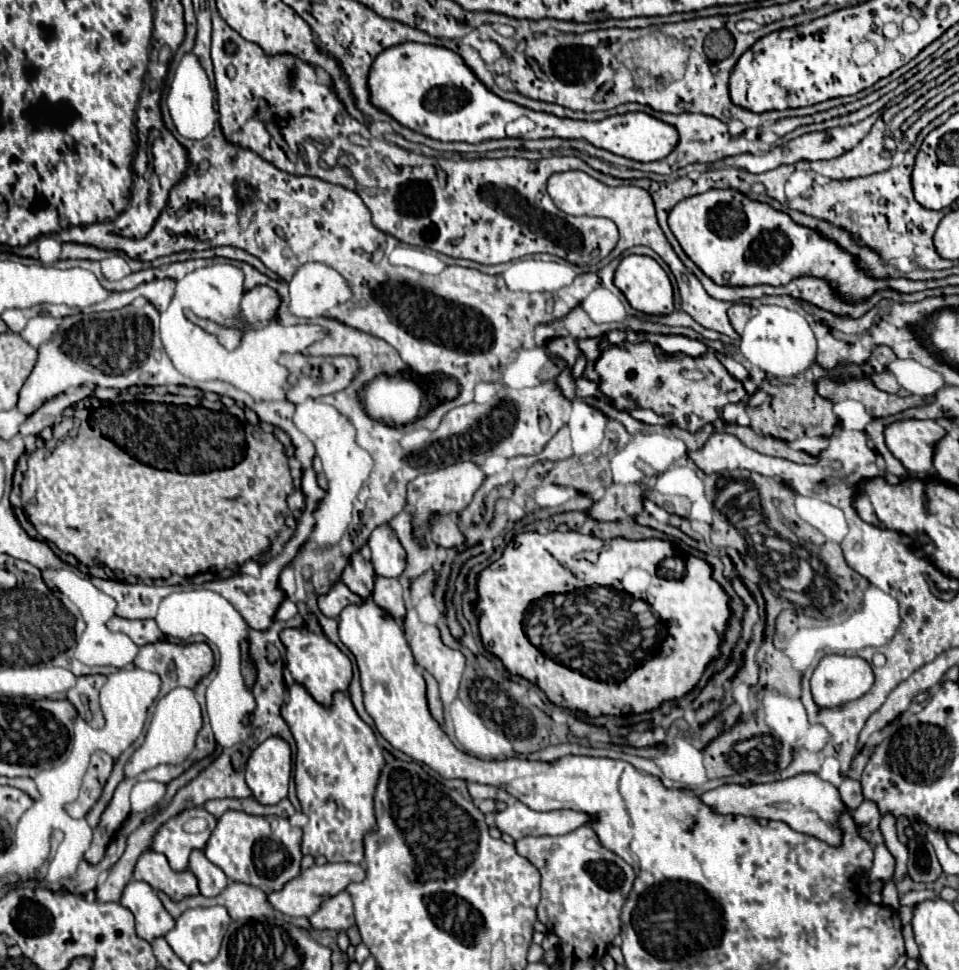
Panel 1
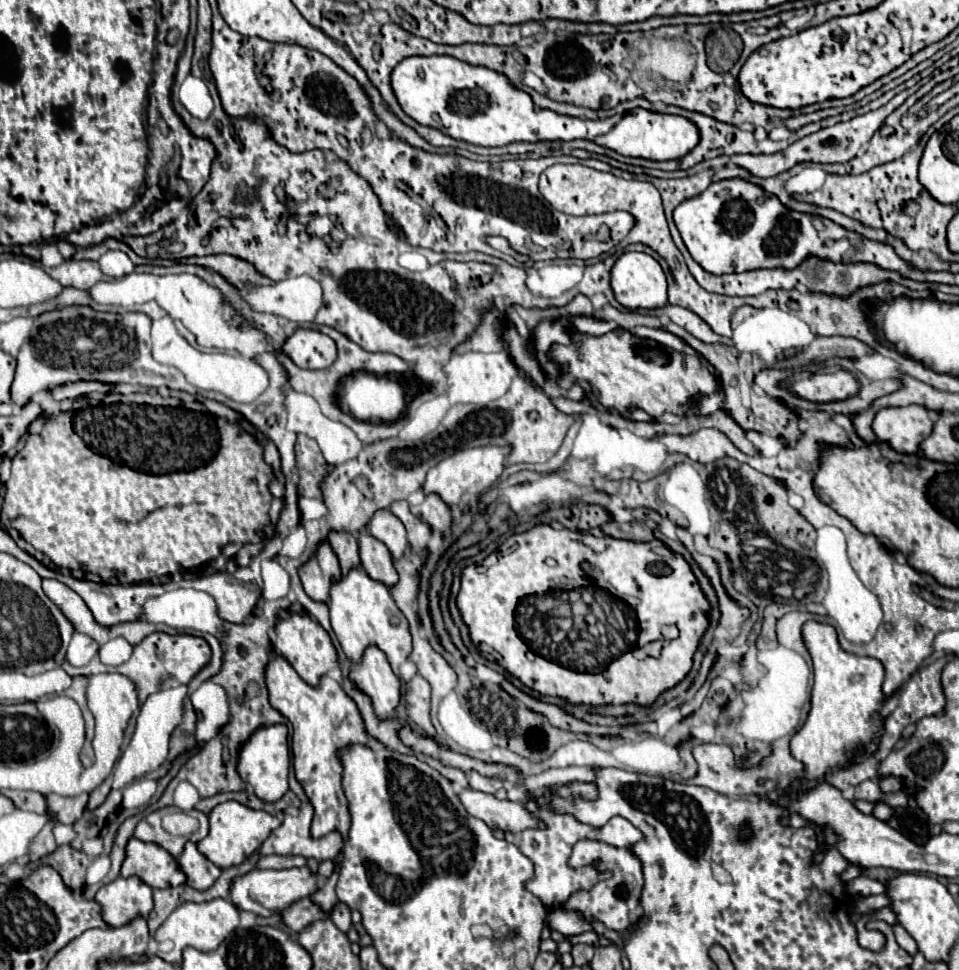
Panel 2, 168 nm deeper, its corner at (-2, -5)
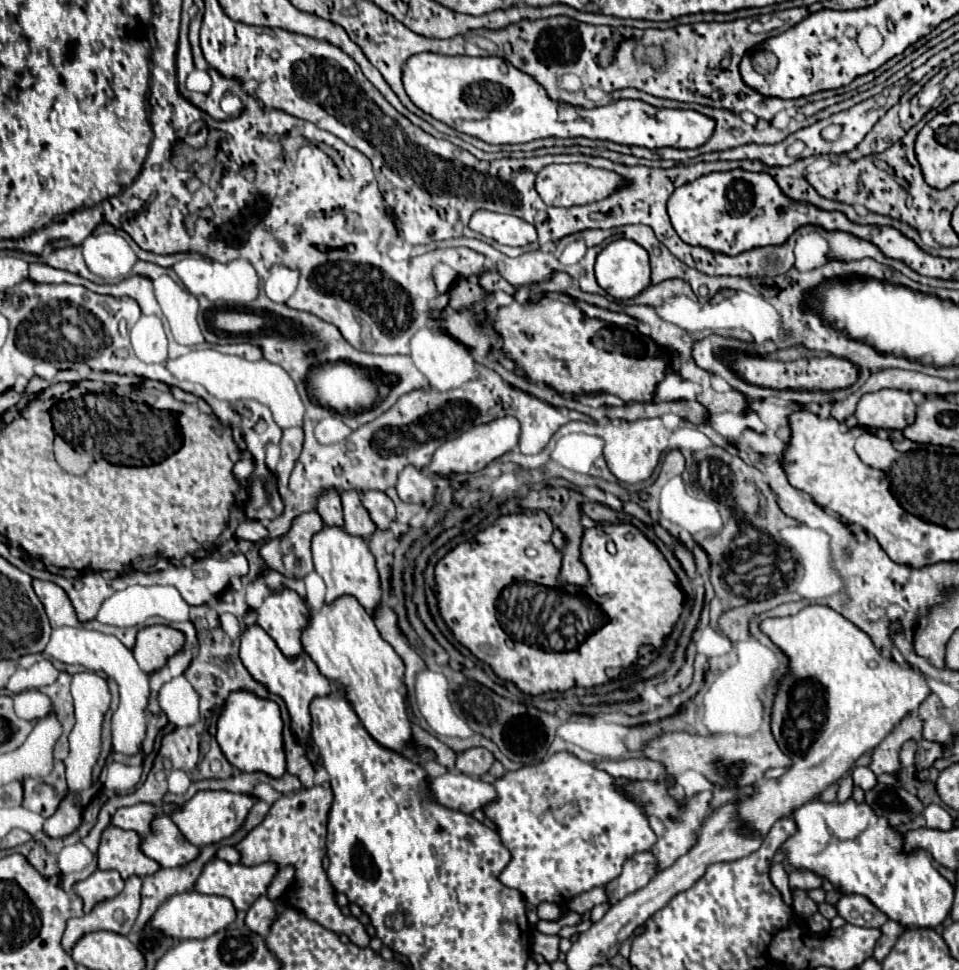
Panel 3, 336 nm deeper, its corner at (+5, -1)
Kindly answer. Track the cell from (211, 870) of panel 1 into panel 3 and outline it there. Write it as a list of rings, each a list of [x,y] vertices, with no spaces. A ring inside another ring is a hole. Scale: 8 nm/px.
[[[165,815],[153,821],[153,833],[143,837],[141,849],[149,859],[157,861],[165,869],[183,867],[199,857],[199,849],[189,845],[189,841],[181,837],[177,825]]]

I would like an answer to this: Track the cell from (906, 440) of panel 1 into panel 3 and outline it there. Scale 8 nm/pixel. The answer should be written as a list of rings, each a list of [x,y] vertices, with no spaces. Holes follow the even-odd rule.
[[[881,389],[861,397],[855,417],[861,427],[867,429],[897,429],[915,423],[915,409],[911,395],[899,389]]]

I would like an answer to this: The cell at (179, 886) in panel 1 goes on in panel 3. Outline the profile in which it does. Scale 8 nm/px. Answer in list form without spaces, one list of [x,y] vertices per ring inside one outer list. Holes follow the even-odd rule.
[[[109,825],[99,845],[99,869],[115,869],[121,873],[123,879],[129,879],[133,875],[143,879],[143,877],[155,875],[161,867],[153,859],[145,857],[145,853],[141,853],[141,835],[137,835],[135,831],[125,831],[125,829]]]

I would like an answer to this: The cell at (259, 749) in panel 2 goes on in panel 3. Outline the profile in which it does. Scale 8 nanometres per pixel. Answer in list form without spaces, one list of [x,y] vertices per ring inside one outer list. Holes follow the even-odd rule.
[[[231,693],[217,721],[217,743],[227,761],[243,773],[261,771],[273,779],[281,779],[285,773],[283,721],[279,705],[273,701],[259,699],[253,693]]]

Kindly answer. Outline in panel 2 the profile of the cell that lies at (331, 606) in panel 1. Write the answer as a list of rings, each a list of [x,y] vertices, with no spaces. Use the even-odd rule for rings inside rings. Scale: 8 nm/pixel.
[[[328,539],[320,541],[316,547],[316,557],[308,559],[298,569],[300,581],[304,591],[316,599],[316,601],[328,601],[330,583],[334,579],[340,579],[340,563],[334,553],[334,549],[328,545]]]

